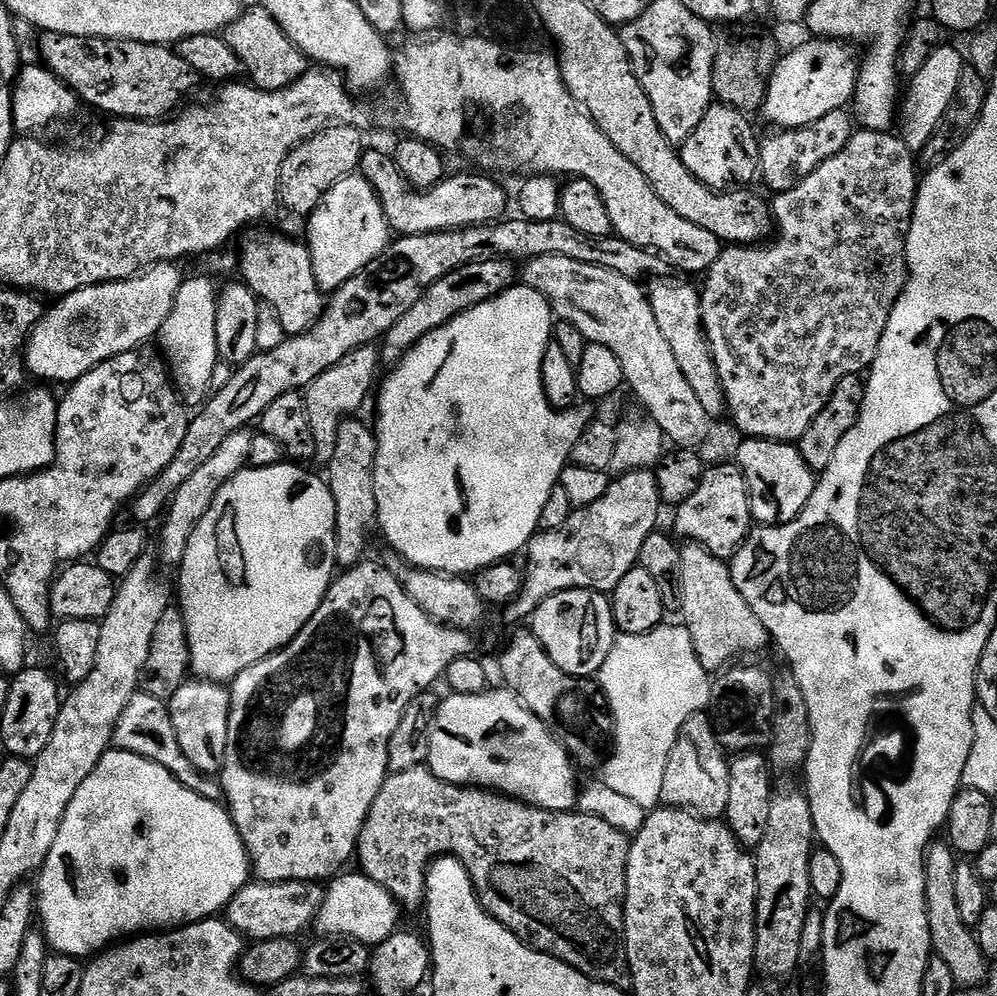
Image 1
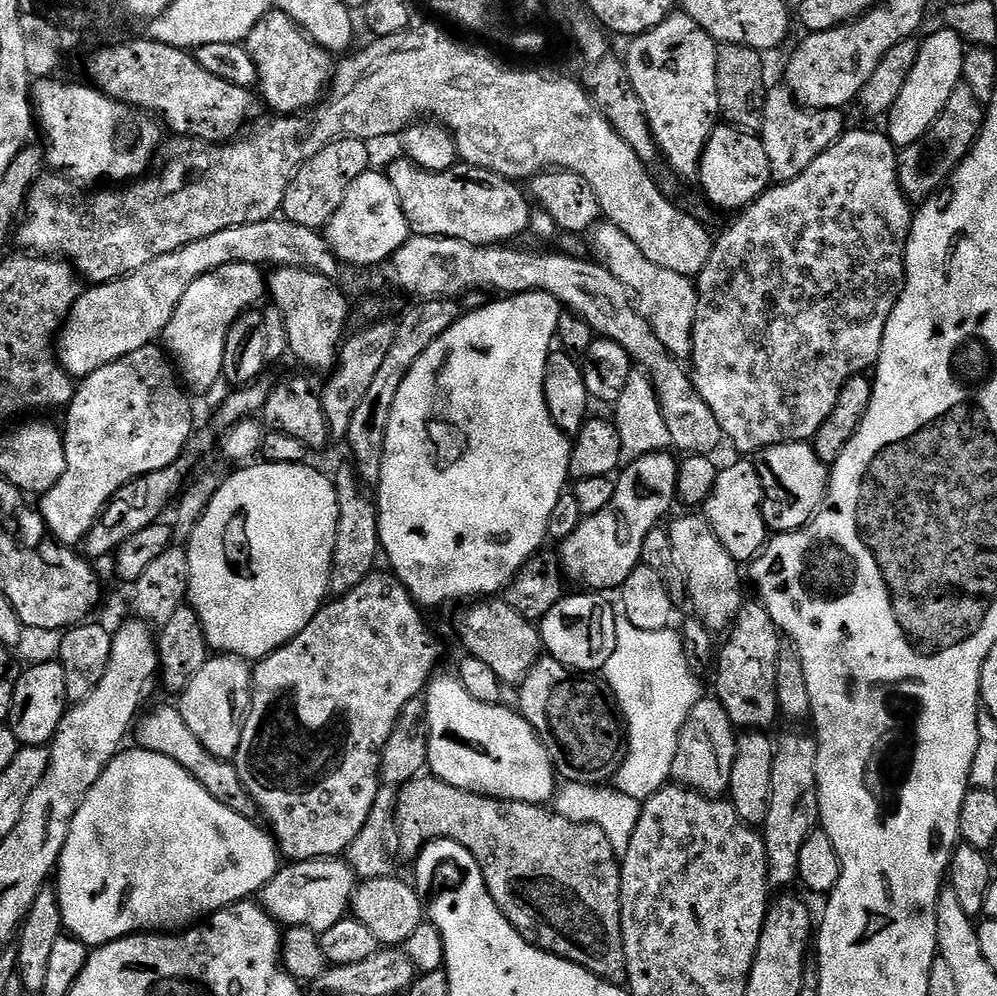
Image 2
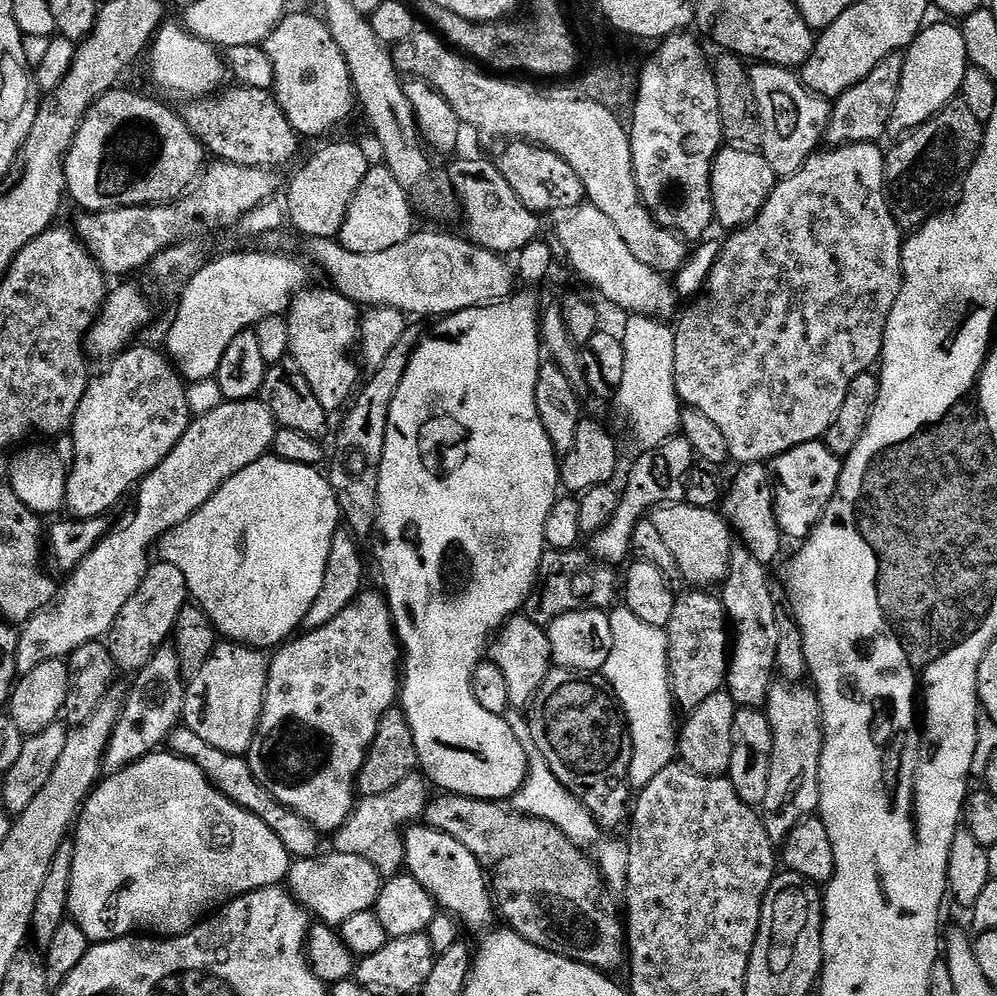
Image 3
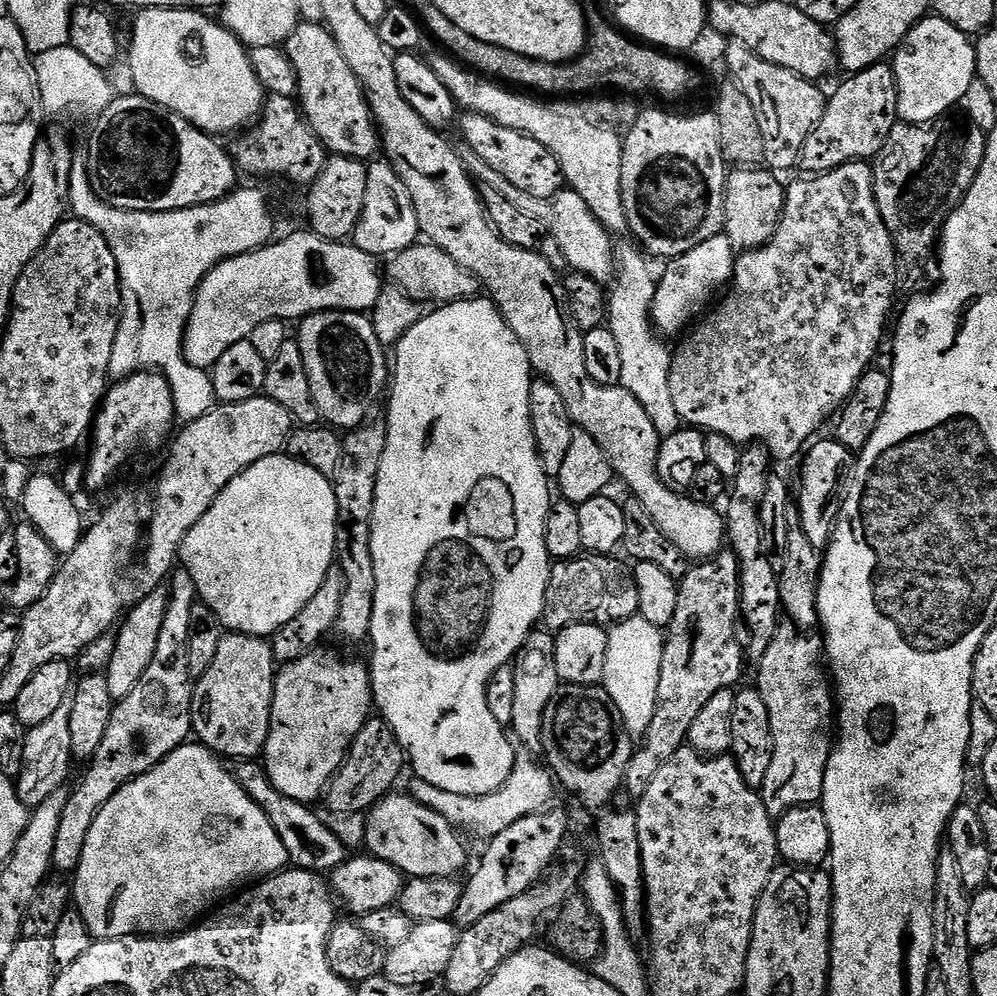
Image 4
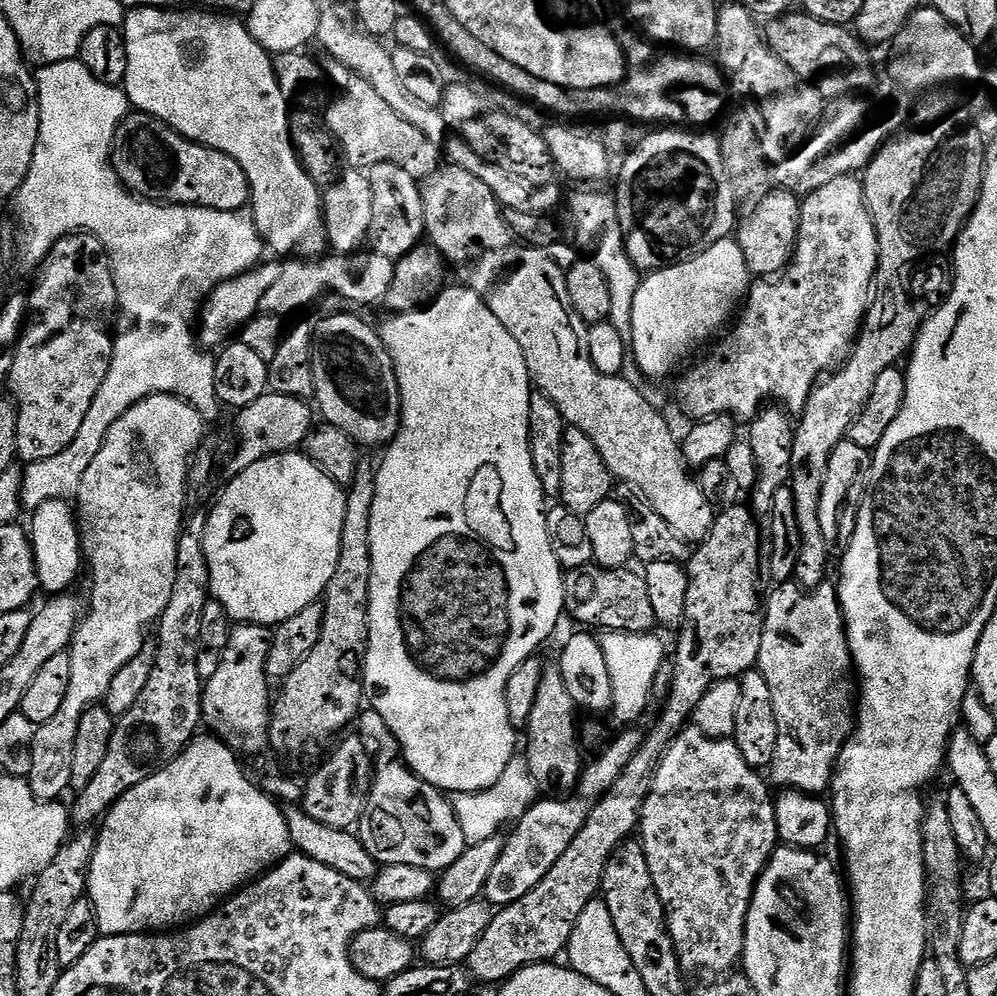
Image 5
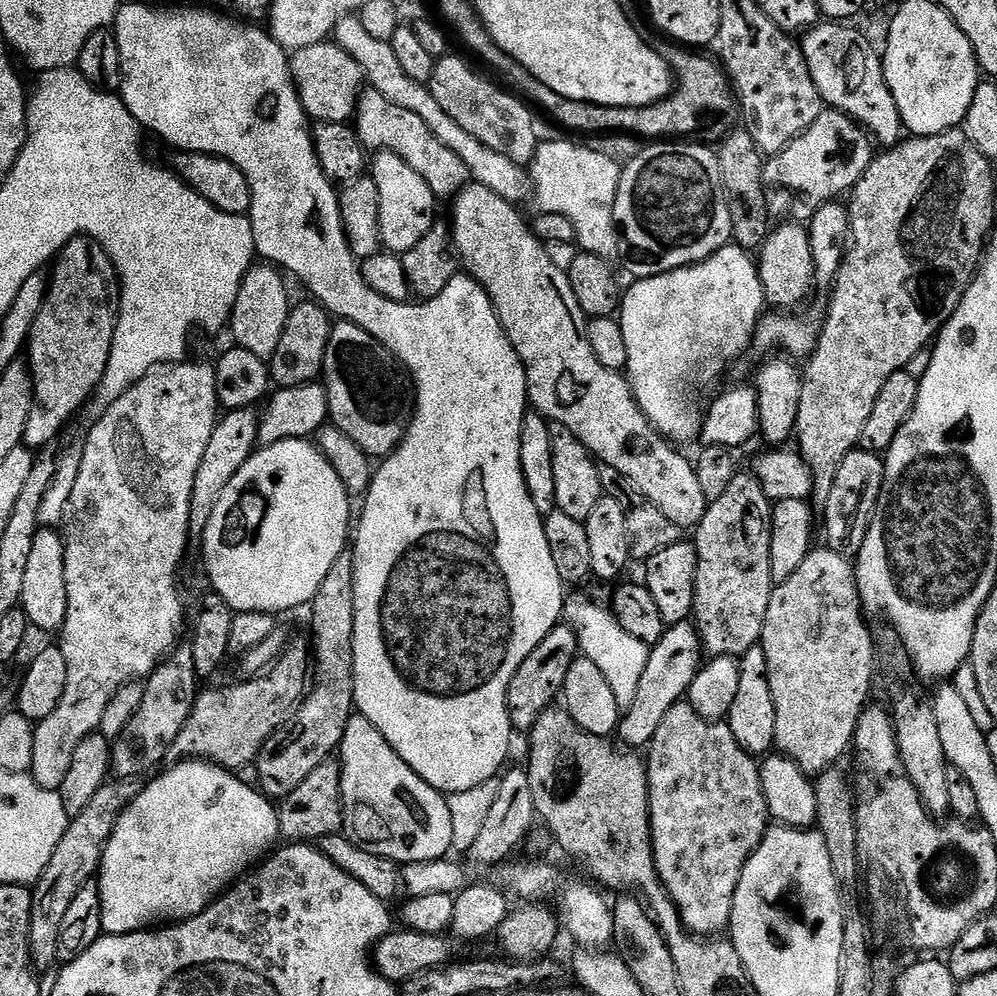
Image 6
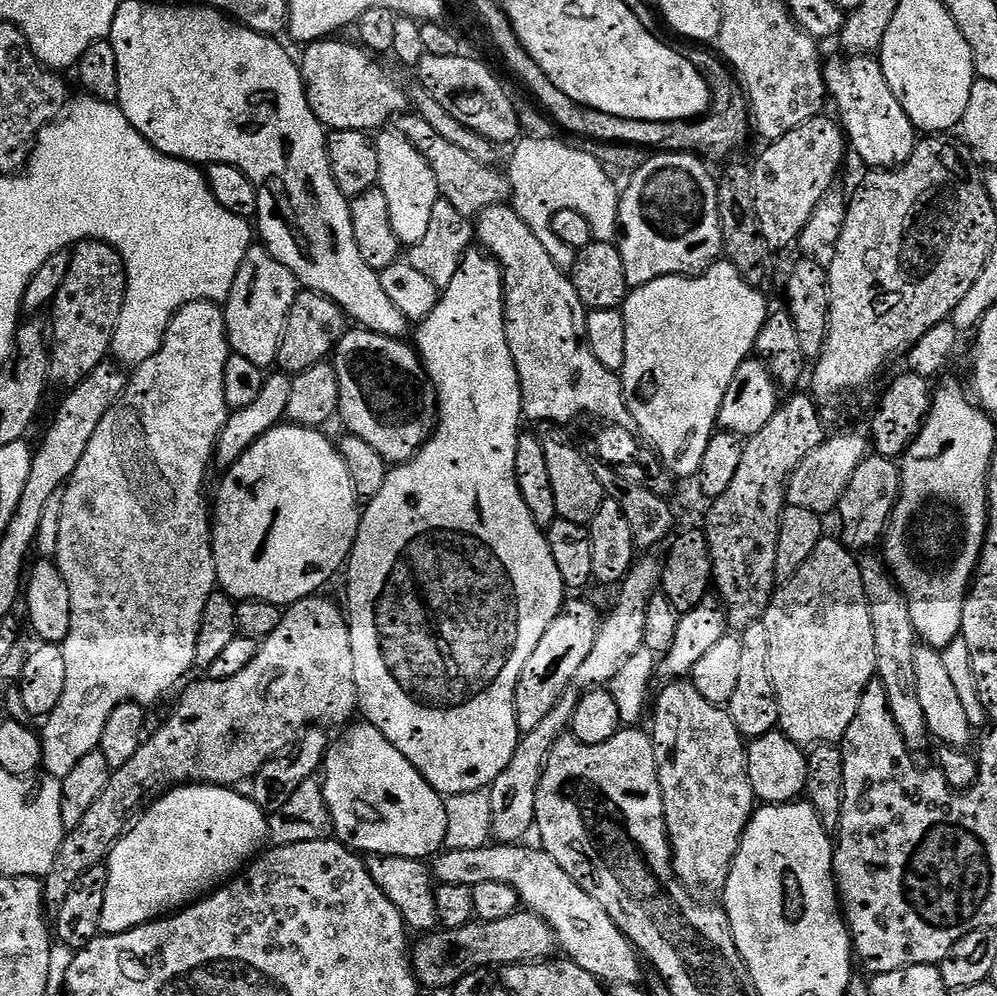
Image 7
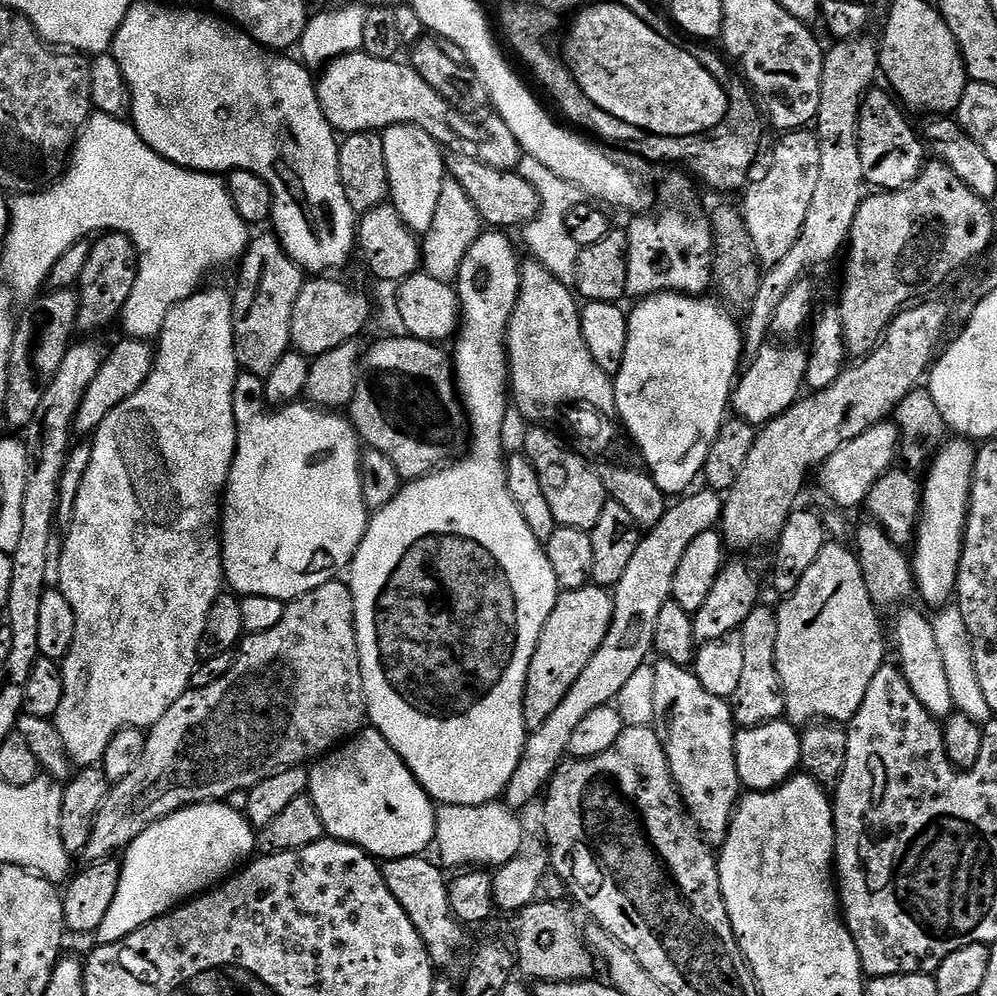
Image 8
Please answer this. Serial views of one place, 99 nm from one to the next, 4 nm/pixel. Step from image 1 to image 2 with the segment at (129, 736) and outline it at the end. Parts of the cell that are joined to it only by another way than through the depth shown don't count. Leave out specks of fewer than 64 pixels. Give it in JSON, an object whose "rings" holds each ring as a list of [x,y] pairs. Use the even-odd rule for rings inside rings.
{"rings":[[[164,704],[161,708],[154,709],[152,716],[146,716],[134,728],[134,740],[136,736],[135,743],[139,747],[150,750],[154,754],[166,754],[166,758],[174,758],[174,762],[178,762],[178,766],[187,770],[198,782],[198,786],[202,786],[202,790],[206,790],[206,794],[210,794],[210,798],[222,802],[222,806],[230,806],[230,810],[234,810],[234,814],[242,814],[242,818],[251,821],[257,819],[256,803],[254,798],[250,798],[246,788],[242,786],[235,763],[232,760],[214,758],[198,742],[198,738],[194,738],[190,726],[186,726],[186,722],[182,718],[179,707],[172,705],[171,708],[170,705]]]}

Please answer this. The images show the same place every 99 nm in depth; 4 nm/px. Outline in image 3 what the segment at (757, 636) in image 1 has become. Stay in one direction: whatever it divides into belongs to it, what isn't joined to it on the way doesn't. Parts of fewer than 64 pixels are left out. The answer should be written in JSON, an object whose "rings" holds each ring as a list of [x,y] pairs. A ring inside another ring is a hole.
{"rings":[[[687,502],[679,504],[666,504],[651,513],[650,518],[654,527],[660,531],[666,546],[670,546],[670,554],[674,554],[674,562],[678,562],[678,570],[684,575],[684,584],[696,590],[712,590],[723,585],[724,579],[728,577],[730,566],[730,554],[734,547],[734,533],[727,520],[715,507],[699,508]]]}

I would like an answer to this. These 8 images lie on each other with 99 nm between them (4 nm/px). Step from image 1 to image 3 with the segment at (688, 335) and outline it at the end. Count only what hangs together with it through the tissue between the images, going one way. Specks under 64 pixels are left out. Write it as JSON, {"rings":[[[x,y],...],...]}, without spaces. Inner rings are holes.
{"rings":[[[585,202],[579,208],[559,213],[555,220],[556,240],[564,247],[573,270],[593,284],[614,307],[638,316],[669,318],[677,315],[678,293],[673,281],[665,273],[646,266],[646,262],[638,262],[634,250],[630,250],[622,234],[618,234],[618,226],[614,226],[598,206]]]}

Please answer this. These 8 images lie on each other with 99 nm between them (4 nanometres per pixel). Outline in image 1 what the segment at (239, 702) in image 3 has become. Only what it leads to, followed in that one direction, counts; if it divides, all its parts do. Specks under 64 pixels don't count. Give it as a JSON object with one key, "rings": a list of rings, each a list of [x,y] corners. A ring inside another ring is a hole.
{"rings":[[[189,678],[167,701],[170,722],[174,722],[174,734],[178,734],[178,746],[182,746],[182,754],[190,758],[190,762],[198,771],[205,774],[218,774],[224,769],[226,758],[226,742],[230,726],[230,710],[232,709],[231,691],[223,684],[213,684],[210,680]]]}

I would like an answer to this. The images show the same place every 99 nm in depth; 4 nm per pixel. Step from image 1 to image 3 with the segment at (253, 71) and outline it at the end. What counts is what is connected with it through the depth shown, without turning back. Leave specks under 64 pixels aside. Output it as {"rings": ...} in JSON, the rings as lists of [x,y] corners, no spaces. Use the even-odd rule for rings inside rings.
{"rings":[[[289,11],[270,30],[262,46],[274,65],[272,86],[276,101],[297,136],[324,136],[351,118],[352,107],[355,109],[358,104],[352,91],[352,75],[342,50],[338,50],[338,42],[334,42],[334,34],[330,34],[319,15]]]}

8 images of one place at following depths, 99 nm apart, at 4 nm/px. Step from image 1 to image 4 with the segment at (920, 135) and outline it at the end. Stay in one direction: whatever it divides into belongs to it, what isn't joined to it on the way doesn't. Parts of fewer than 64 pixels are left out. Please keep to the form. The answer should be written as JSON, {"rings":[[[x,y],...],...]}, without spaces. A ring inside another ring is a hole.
{"rings":[[[929,14],[911,28],[894,53],[898,86],[898,117],[905,124],[921,124],[951,113],[976,78],[976,45],[969,33]]]}

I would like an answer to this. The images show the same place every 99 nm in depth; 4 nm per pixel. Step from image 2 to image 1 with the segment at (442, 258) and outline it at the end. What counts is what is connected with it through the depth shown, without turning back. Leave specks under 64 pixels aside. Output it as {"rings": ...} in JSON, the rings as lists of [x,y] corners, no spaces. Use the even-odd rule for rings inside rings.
{"rings":[[[539,256],[529,260],[523,265],[522,276],[523,272],[523,283],[548,299],[557,321],[570,323],[585,336],[587,343],[607,346],[615,354],[622,365],[627,391],[636,395],[637,402],[645,408],[646,416],[661,428],[665,441],[672,443],[673,440],[677,449],[693,450],[707,442],[714,424],[713,417],[706,414],[690,382],[686,382],[686,374],[682,374],[682,366],[678,366],[678,358],[674,358],[674,350],[670,350],[658,326],[658,318],[654,318],[648,293],[637,281],[622,278],[622,274],[614,274],[614,270],[606,270],[602,266],[586,266],[586,262],[574,262],[574,258],[561,256]]]}

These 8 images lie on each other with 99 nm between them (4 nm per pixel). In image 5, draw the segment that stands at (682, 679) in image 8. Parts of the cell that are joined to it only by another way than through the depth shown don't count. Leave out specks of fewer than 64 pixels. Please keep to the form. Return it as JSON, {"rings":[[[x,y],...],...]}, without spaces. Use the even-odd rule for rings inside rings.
{"rings":[[[685,726],[680,729],[680,733],[677,734],[672,739],[672,744],[666,750],[666,754],[662,758],[662,762],[658,766],[658,770],[654,774],[654,786],[650,790],[650,794],[646,798],[646,802],[642,806],[642,814],[640,815],[640,823],[638,825],[638,840],[639,843],[644,845],[644,853],[646,854],[646,862],[650,862],[650,875],[654,877],[654,886],[658,890],[658,898],[662,898],[662,906],[664,907],[665,912],[668,914],[668,929],[670,930],[670,938],[674,942],[676,947],[676,953],[680,959],[681,969],[685,973],[691,974],[691,972],[720,972],[719,974],[728,974],[733,971],[732,968],[741,963],[743,954],[744,954],[744,931],[746,930],[746,918],[748,917],[748,911],[750,910],[750,902],[752,901],[752,895],[756,889],[756,883],[760,881],[760,875],[764,873],[764,868],[768,864],[768,860],[771,858],[773,852],[776,851],[778,847],[778,837],[776,835],[776,819],[774,818],[774,810],[776,805],[774,803],[773,793],[768,793],[769,785],[766,783],[764,785],[764,780],[759,771],[755,768],[751,768],[746,762],[746,758],[742,758],[742,750],[739,746],[736,745],[735,739],[729,738],[727,740],[715,740],[710,738],[706,734],[702,734],[702,730],[698,730],[694,726]]]}

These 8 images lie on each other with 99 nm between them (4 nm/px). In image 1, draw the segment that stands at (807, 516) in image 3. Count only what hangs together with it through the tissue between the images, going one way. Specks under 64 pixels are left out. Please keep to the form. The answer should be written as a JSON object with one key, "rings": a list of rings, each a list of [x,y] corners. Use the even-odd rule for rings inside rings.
{"rings":[[[741,439],[736,448],[734,463],[742,470],[748,483],[748,493],[752,499],[752,518],[757,525],[775,526],[789,524],[802,514],[806,502],[816,489],[817,473],[806,466],[799,447],[795,443],[782,440]]]}

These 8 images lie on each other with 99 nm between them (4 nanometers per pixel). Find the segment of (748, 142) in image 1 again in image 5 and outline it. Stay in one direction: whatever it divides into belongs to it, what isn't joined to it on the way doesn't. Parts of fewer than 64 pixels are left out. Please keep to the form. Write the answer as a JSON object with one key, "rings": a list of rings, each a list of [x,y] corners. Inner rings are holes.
{"rings":[[[773,187],[751,205],[749,216],[739,217],[734,238],[746,258],[749,273],[756,278],[775,278],[788,267],[796,249],[801,197],[785,188]]]}

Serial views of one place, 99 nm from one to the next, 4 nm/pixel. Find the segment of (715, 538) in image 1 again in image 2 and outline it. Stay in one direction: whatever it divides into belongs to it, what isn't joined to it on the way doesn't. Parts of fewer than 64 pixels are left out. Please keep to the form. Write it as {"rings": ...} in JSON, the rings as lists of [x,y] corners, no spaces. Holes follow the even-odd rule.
{"rings":[[[736,458],[729,468],[721,467],[714,482],[712,493],[705,498],[702,515],[706,523],[714,530],[718,542],[726,546],[730,558],[744,556],[751,562],[770,539],[770,529],[764,520],[762,502],[764,491],[755,463],[748,458]]]}

